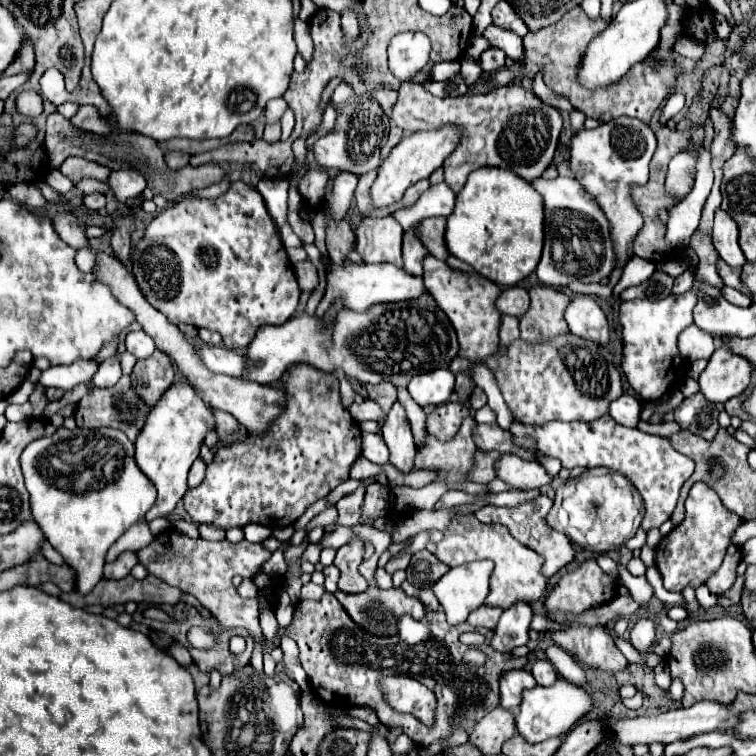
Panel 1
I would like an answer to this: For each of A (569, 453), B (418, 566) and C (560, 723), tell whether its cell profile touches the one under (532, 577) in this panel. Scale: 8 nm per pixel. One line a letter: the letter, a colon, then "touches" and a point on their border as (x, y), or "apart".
A: apart
B: touches (440, 560)
C: apart

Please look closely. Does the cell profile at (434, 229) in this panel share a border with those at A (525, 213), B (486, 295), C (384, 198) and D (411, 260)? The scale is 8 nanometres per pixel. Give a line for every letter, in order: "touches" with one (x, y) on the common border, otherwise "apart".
A: touches (444, 236)
B: touches (437, 257)
C: apart
D: touches (421, 240)

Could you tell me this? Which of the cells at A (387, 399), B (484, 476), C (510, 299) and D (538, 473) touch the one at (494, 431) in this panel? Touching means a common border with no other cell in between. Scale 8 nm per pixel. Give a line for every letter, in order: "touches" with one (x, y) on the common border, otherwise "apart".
A: apart
B: touches (490, 450)
C: apart
D: touches (519, 457)

